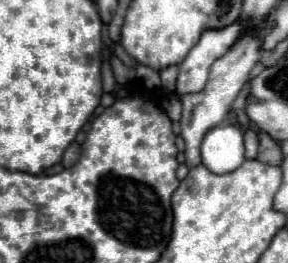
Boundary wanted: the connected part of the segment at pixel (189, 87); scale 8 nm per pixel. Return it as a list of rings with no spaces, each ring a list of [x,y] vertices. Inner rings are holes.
[[[233,24],[223,30],[203,32],[201,40],[191,48],[187,58],[179,64],[177,90],[175,90],[177,96],[195,94],[205,88],[211,64],[231,48],[231,44],[239,38],[241,30],[243,30],[241,24]]]

